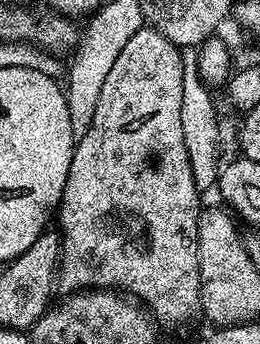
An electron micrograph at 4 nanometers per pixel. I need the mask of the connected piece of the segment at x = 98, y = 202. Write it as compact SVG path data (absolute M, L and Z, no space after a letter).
M143 28L134 33L123 45L118 60L112 65L103 81L102 92L99 93L98 106L86 136L74 142L70 172L66 176L66 188L60 197L58 207L58 222L60 228L60 257L58 267L59 285L65 286L65 291L75 292L89 288L107 288L123 292L135 301L143 304L150 311L157 323L176 326L179 322L188 322L200 310L200 269L198 268L198 220L202 209L200 202L201 187L196 185L194 172L190 168L190 156L186 152L186 136L182 136L181 107L184 91L183 56L181 47L174 45L162 32L151 28Z

